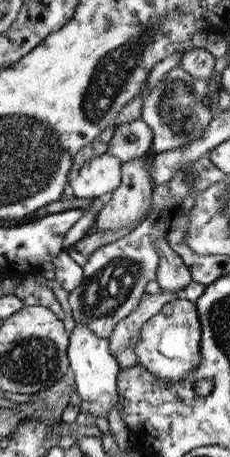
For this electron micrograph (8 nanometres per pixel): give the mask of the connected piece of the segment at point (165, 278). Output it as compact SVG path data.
M162 235L156 237L156 239L152 241L152 246L154 246L154 250L156 250L156 254L158 254L159 258L158 268L156 269L156 282L158 283L158 288L166 291L176 291L178 296L175 298L184 299L183 288L191 281L188 267L182 263L180 255L174 252L174 249L170 249L166 237L162 237Z

